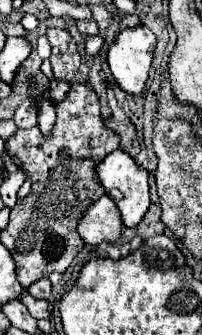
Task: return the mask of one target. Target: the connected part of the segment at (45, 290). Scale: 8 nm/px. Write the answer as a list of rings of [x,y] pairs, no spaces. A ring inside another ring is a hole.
[[[41,278],[39,282],[31,284],[29,292],[31,292],[35,298],[45,298],[45,300],[47,300],[47,298],[51,296],[51,282],[49,282],[49,278]]]

